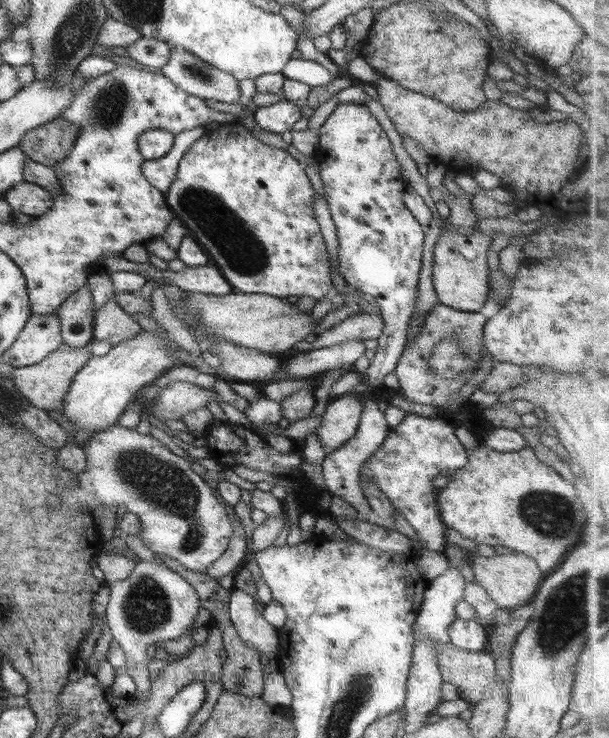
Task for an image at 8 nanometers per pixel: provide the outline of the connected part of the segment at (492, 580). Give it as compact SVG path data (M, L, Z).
M471 553L469 565L476 582L486 590L493 602L499 608L508 610L528 604L547 575L534 559L524 553L500 554L489 558Z

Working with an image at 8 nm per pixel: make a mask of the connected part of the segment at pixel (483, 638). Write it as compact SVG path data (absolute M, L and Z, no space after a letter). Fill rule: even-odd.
M457 619L448 626L450 643L468 652L480 652L487 650L488 637L484 627L476 622Z

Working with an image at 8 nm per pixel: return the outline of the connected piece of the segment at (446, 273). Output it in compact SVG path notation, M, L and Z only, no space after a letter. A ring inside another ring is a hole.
M452 231L441 232L432 252L433 288L437 292L439 304L446 304L462 312L480 313L491 290L487 258L492 237L493 235L479 232L472 235Z

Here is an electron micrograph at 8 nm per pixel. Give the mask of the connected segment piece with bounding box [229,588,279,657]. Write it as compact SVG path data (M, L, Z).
M237 588L231 591L229 614L234 628L240 633L244 645L252 645L270 656L279 654L279 636L276 627L270 626L256 609L256 600Z

